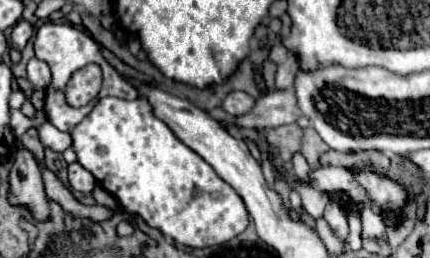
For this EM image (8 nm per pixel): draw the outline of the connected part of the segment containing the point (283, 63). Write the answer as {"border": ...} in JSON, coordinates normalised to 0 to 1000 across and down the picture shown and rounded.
{"border":[[[633,178],[628,186],[628,233],[637,233],[647,248],[642,341],[647,349],[674,349],[679,341],[679,310],[684,310],[688,271],[693,271],[688,217],[679,217],[660,178]]]}

